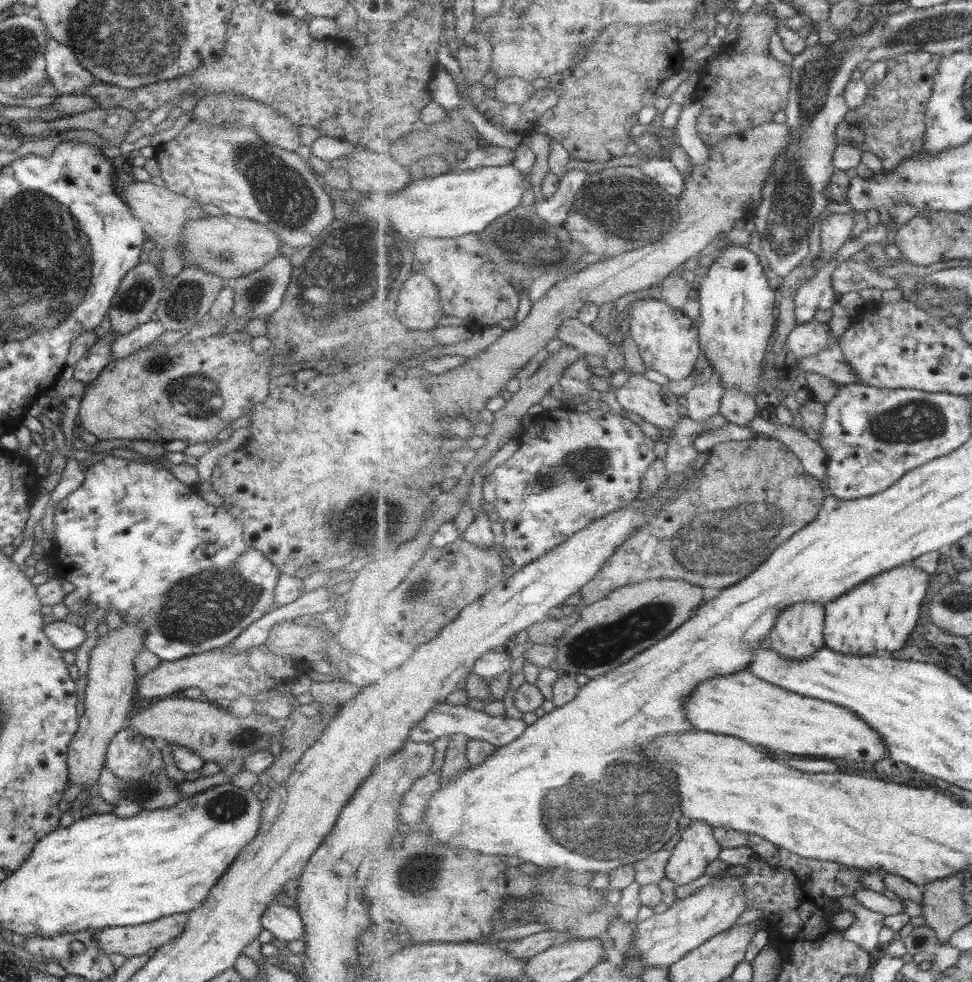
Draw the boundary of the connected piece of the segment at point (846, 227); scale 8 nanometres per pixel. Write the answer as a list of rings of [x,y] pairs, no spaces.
[[[828,213],[821,222],[822,262],[831,262],[839,249],[852,238],[855,219],[852,213]]]

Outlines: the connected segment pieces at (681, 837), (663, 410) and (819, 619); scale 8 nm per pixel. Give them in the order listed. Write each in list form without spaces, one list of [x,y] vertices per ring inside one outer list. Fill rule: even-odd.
[[[691,819],[691,823],[684,830],[677,830],[675,836],[663,846],[664,850],[671,850],[672,855],[666,866],[666,876],[674,883],[681,886],[681,884],[689,884],[695,882],[697,878],[701,878],[707,870],[707,866],[719,858],[721,854],[721,845],[714,837],[714,827],[707,824],[705,821]]]
[[[643,373],[631,375],[615,394],[624,409],[635,412],[657,428],[671,432],[682,420],[677,394],[673,394],[665,384],[647,380]]]
[[[798,602],[794,606],[788,606],[786,610],[782,610],[778,622],[775,623],[774,630],[770,632],[769,638],[765,640],[765,646],[779,651],[781,655],[785,655],[789,659],[797,659],[797,661],[809,659],[809,657],[817,654],[819,649],[825,647],[825,623],[825,604],[819,604],[818,602]]]

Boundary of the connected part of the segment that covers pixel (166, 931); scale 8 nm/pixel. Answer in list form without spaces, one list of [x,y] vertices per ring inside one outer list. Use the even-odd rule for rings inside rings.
[[[179,913],[135,926],[105,927],[96,930],[94,939],[105,954],[114,952],[126,957],[139,956],[179,936],[184,931],[186,918],[186,913]]]

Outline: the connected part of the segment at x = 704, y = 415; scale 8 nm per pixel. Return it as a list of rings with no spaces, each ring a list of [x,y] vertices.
[[[715,371],[706,383],[701,386],[693,386],[688,390],[686,397],[686,416],[697,422],[707,420],[720,413],[722,398],[727,387]]]

